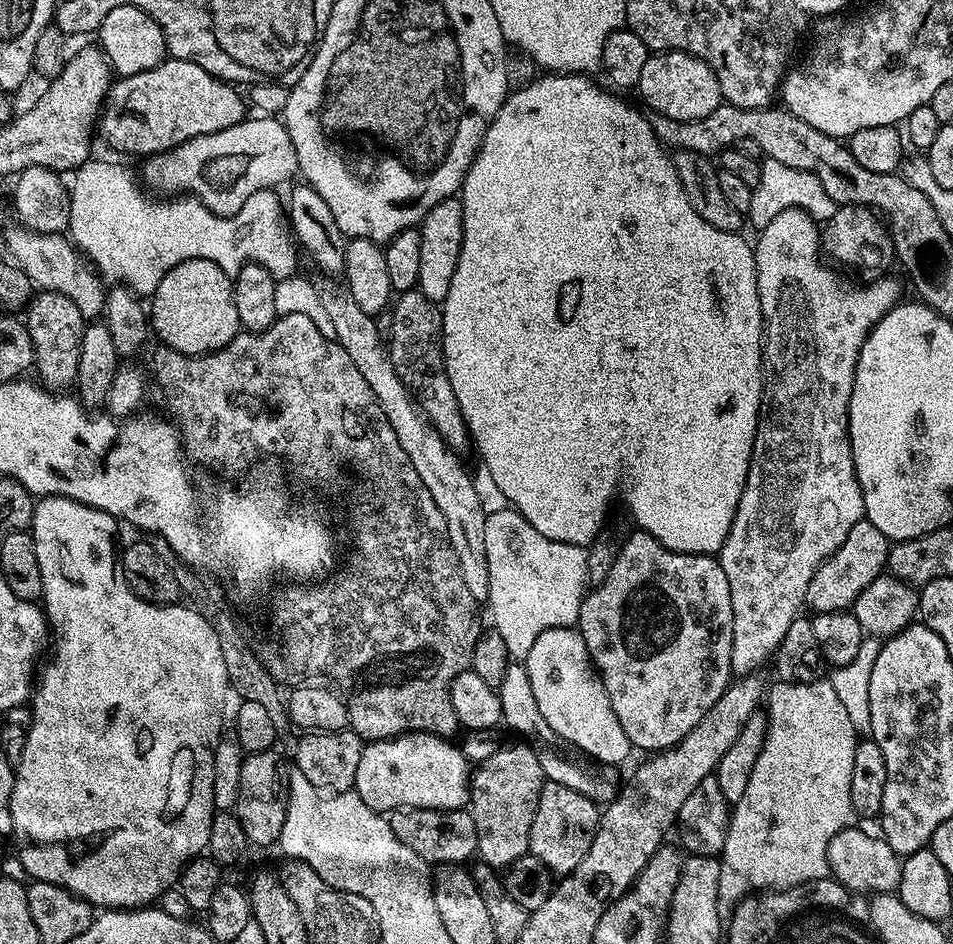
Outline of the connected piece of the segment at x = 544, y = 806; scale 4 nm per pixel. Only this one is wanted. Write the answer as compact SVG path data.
M545 783L538 798L534 822L530 826L529 853L537 856L552 871L553 877L569 876L574 866L578 866L578 862L586 858L590 842L594 842L596 827L600 824L600 813L597 801L589 796L578 794L578 790L570 790L570 786Z

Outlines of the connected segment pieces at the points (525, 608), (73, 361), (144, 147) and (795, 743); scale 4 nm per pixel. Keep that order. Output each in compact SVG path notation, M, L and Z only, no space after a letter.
M503 506L497 512L489 511L484 518L484 538L486 540L486 566L490 566L490 594L486 601L486 607L492 611L491 627L500 635L502 642L506 646L509 657L516 662L527 661L530 654L530 646L534 646L534 642L538 638L538 634L542 634L551 628L567 628L575 625L580 618L580 603L584 601L586 595L586 585L588 584L588 575L586 574L586 551L579 544L563 544L562 542L554 542L550 538L546 538L542 534L538 534L538 530L534 530L534 526L530 526L530 522L526 522L526 518L515 508L511 506Z
M40 290L32 296L26 312L29 312L26 323L36 355L34 372L41 376L43 387L49 390L71 389L76 382L78 358L82 354L82 334L86 323L82 310L78 310L66 294Z
M166 58L158 66L154 66L154 70L142 70L142 74L117 79L108 89L108 99L102 105L98 121L99 135L104 135L105 142L120 152L133 152L141 158L149 158L156 153L176 148L187 140L198 138L199 135L226 130L244 120L245 97L240 97L226 81L211 76L204 66L195 60Z
M824 678L808 684L777 683L773 688L771 685L766 696L768 732L764 745L741 800L731 809L724 849L718 853L721 866L718 902L724 910L735 909L749 893L793 888L812 880L825 879L830 872L832 840L854 820L850 773L854 770L858 735L841 699L834 692L834 686Z

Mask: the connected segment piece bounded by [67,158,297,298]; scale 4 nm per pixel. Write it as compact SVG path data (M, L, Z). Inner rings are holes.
M90 158L83 166L75 169L74 175L70 180L70 187L68 190L68 201L70 202L70 218L68 219L67 231L70 233L70 239L82 252L85 257L97 269L109 272L113 276L113 281L123 282L127 287L131 288L137 296L141 298L151 297L152 293L158 289L159 280L171 270L172 267L178 266L179 263L186 262L187 259L209 259L229 274L235 274L236 271L243 266L243 264L260 264L266 270L270 270L270 274L277 278L287 277L293 275L297 271L296 268L296 252L293 241L290 239L289 229L286 227L285 221L282 219L282 200L275 195L277 194L273 189L266 188L258 190L257 193L251 194L250 198L246 199L245 205L242 206L237 213L232 216L216 216L208 209L202 201L197 200L195 196L180 194L175 198L162 198L166 200L155 200L152 196L147 196L146 193L140 192L141 181L135 180L132 177L132 172L128 168L123 168L120 164L107 164L104 160L96 160L97 158Z

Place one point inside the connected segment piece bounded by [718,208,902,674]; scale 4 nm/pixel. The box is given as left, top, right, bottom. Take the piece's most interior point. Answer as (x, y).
(802, 495)

